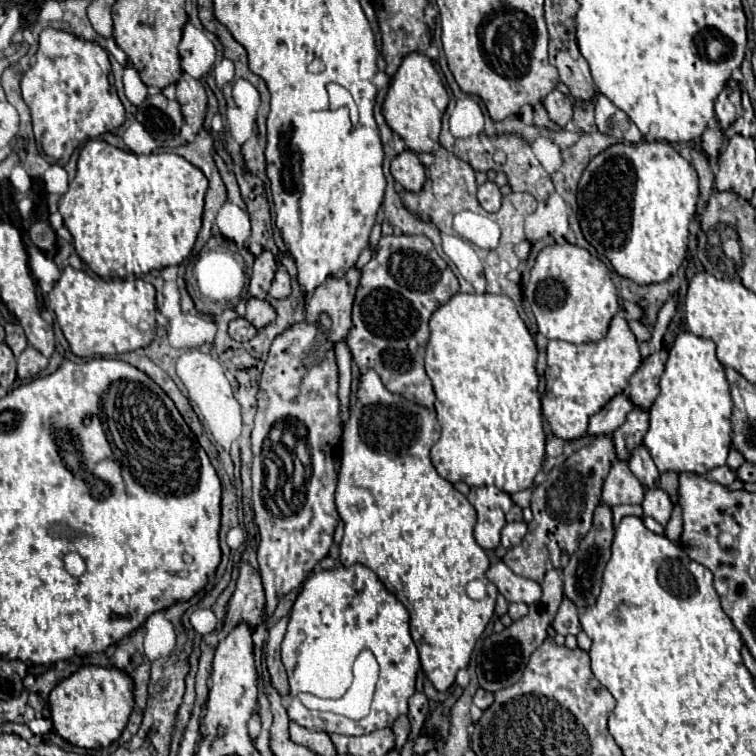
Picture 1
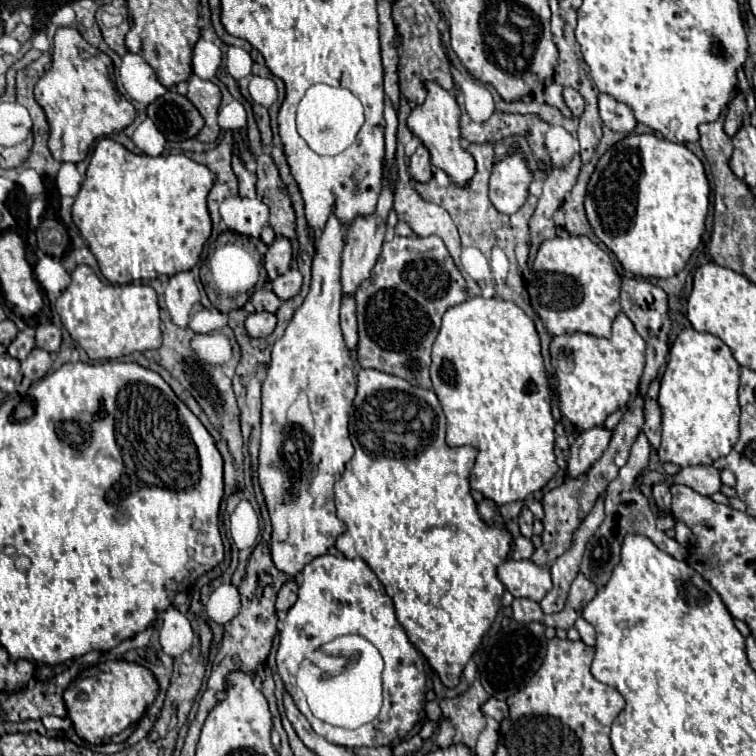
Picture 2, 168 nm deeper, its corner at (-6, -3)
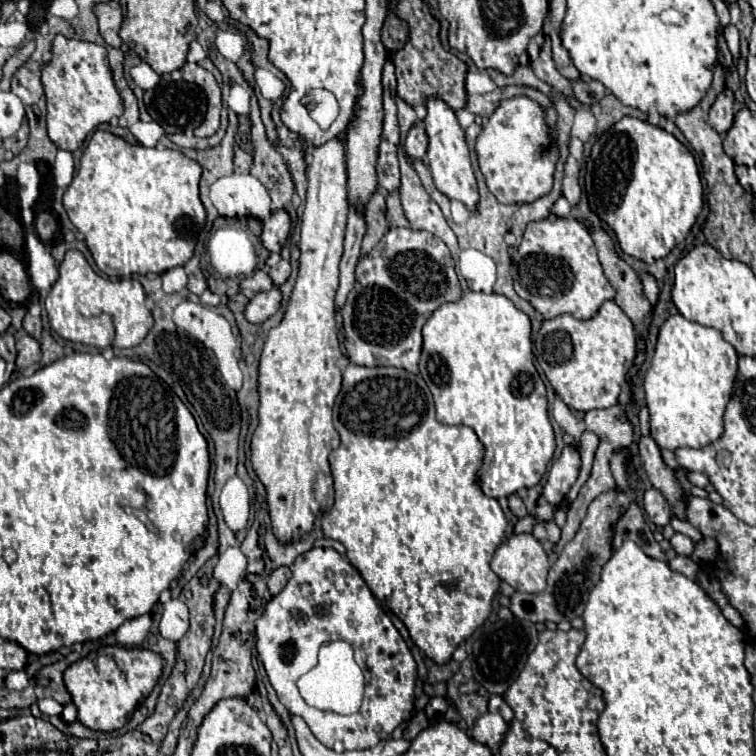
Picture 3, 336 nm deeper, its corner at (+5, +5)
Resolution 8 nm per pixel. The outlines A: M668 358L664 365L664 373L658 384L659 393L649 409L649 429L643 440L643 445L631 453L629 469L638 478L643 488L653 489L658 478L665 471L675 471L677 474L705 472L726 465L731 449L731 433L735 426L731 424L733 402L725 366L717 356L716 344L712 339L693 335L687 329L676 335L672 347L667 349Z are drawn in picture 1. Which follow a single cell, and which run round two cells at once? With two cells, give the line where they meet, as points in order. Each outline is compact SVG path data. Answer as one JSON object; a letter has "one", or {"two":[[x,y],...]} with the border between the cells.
{"A":{"two":[[643,443],[654,466],[660,473]]}}

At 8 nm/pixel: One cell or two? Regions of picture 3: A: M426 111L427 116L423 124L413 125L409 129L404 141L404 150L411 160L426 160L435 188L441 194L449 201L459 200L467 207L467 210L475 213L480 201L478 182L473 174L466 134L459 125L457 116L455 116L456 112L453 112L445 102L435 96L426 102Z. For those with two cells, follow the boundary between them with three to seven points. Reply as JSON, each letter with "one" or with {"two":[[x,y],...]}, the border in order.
{"A":{"two":[[423,124],[424,132],[428,139],[425,159]]}}

